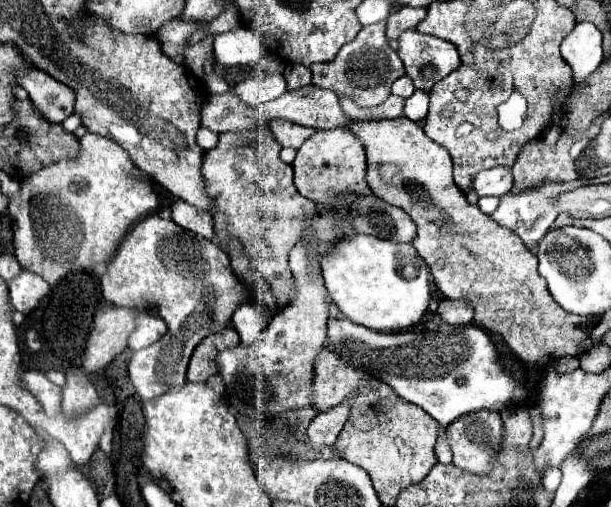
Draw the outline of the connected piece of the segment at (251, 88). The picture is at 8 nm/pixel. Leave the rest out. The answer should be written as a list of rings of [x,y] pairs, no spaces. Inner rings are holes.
[[[262,72],[254,78],[248,78],[234,88],[236,96],[250,108],[260,108],[262,104],[278,98],[286,92],[286,80],[280,72]]]

